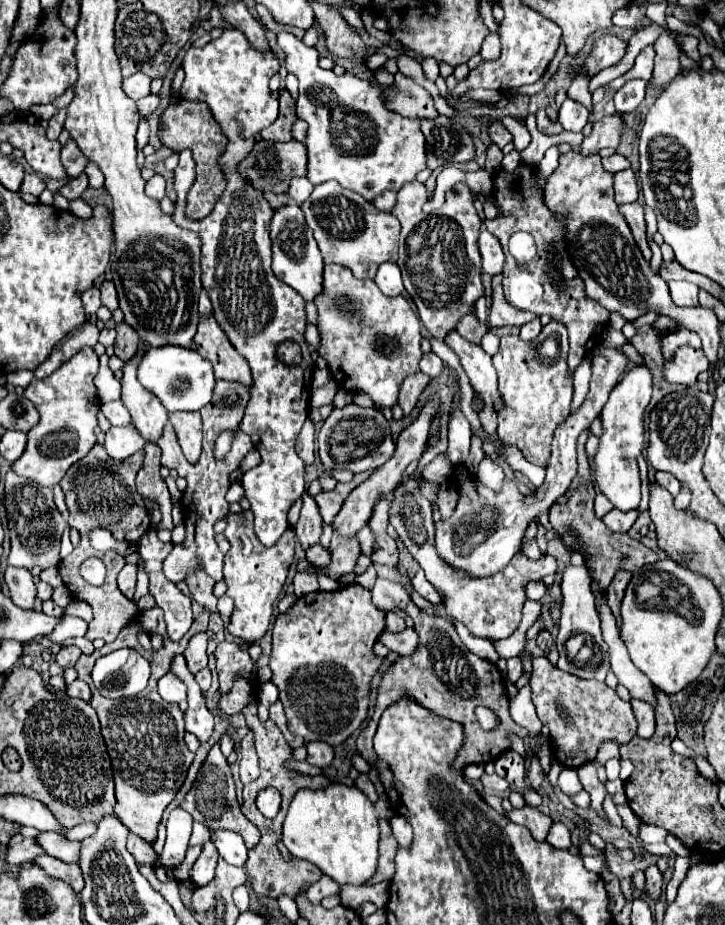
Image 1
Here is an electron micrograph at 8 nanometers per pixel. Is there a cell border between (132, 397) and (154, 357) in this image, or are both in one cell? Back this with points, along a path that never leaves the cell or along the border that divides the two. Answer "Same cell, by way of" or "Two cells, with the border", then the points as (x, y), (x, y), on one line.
Two cells, with the border (148, 347), (144, 356), (140, 359), (137, 378), (149, 392), (152, 392), (152, 395), (155, 395), (163, 403), (168, 413)

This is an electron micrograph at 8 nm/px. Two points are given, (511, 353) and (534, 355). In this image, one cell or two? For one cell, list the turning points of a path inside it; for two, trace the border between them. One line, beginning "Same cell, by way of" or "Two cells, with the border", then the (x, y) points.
Same cell, by way of (523, 351)

